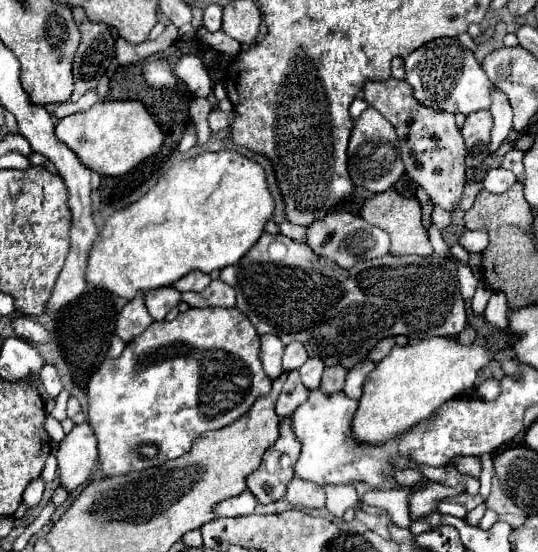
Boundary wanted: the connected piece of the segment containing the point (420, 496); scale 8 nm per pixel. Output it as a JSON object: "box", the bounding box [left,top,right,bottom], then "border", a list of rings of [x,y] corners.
{"box":[409,480,465,520],"border":[[[431,480],[423,488],[419,488],[415,484],[415,486],[411,486],[411,496],[409,496],[409,516],[411,516],[411,520],[421,520],[421,518],[429,516],[431,512],[437,512],[437,506],[445,498],[453,498],[463,492],[465,492],[463,486],[451,488],[451,486],[431,482]]]}

